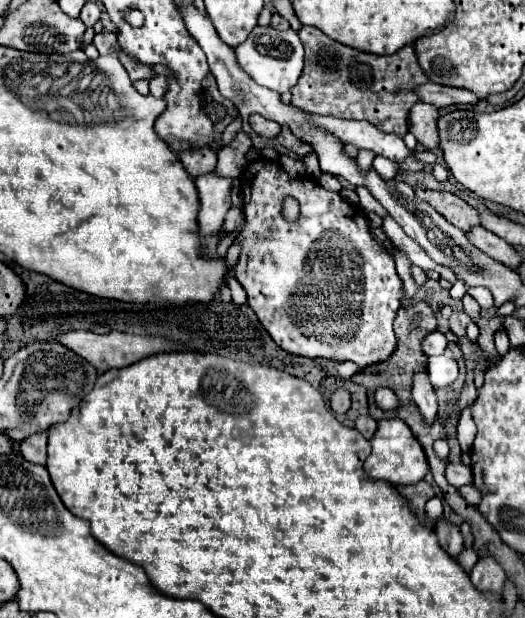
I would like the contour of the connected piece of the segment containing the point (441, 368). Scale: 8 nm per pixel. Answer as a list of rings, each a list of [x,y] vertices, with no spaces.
[[[431,356],[429,364],[427,364],[427,374],[429,374],[429,382],[433,386],[433,390],[441,390],[447,388],[449,384],[455,382],[459,372],[459,366],[453,358],[447,356]]]

